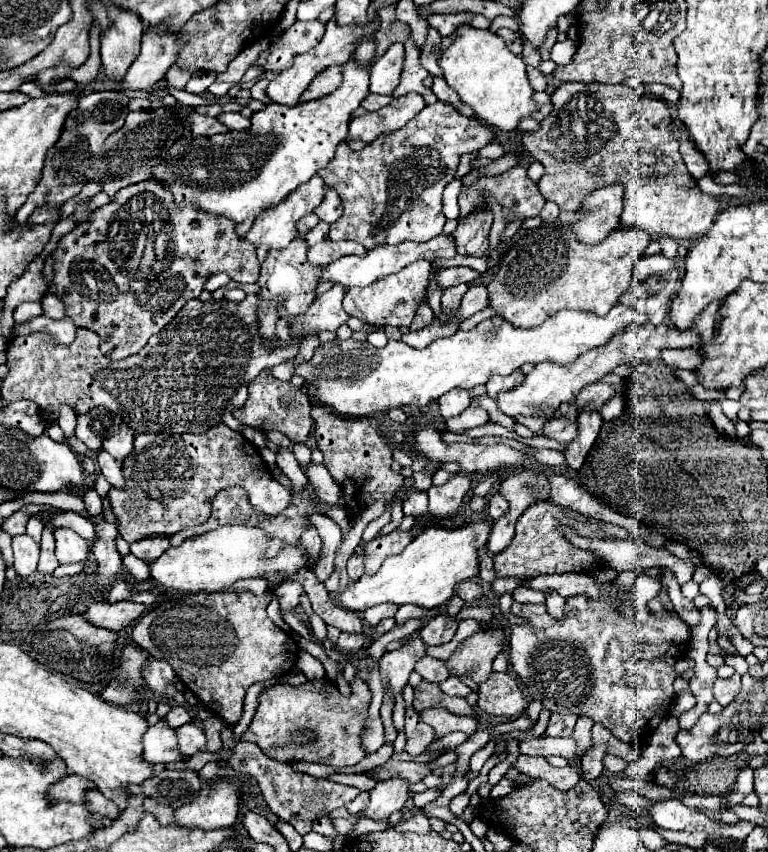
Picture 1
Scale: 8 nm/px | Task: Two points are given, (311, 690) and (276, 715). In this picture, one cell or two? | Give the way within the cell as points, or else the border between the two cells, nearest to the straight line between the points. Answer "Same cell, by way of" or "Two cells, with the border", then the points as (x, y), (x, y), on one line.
Same cell, by way of (289, 696)

